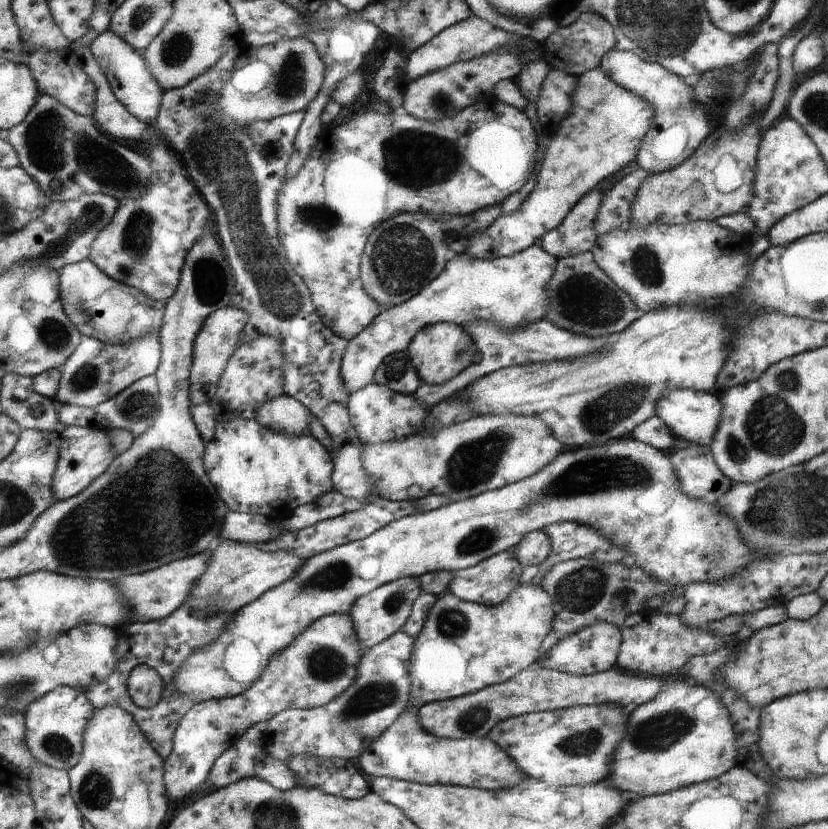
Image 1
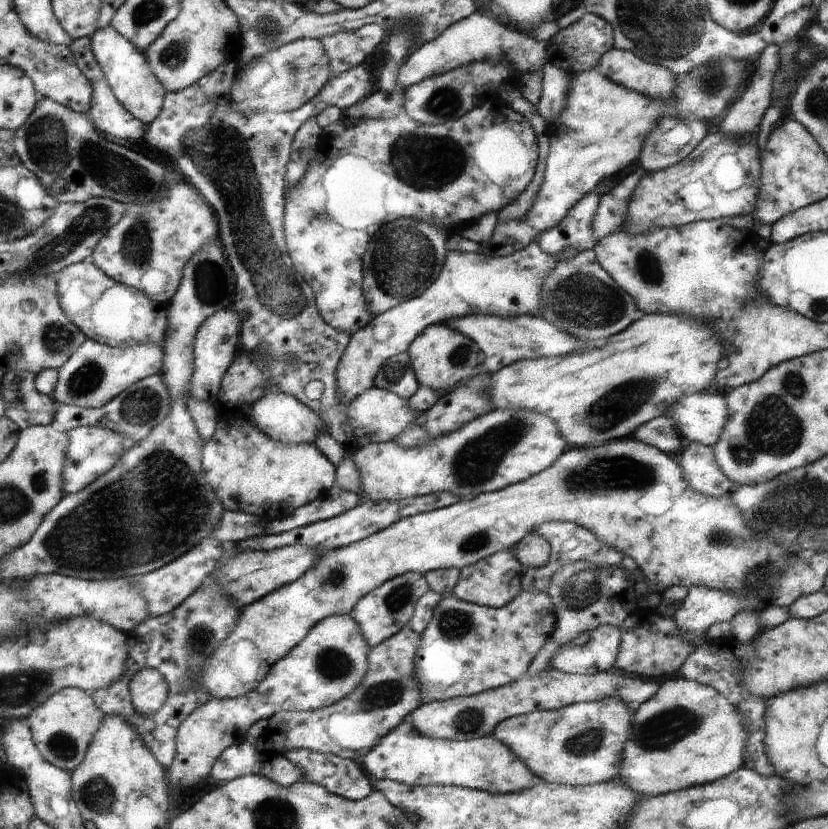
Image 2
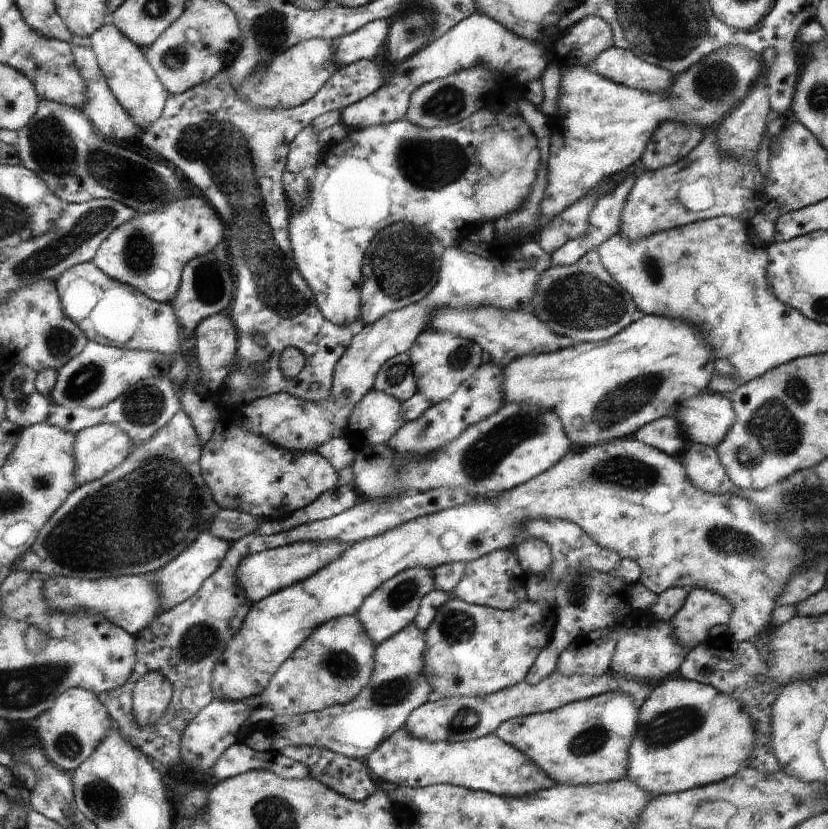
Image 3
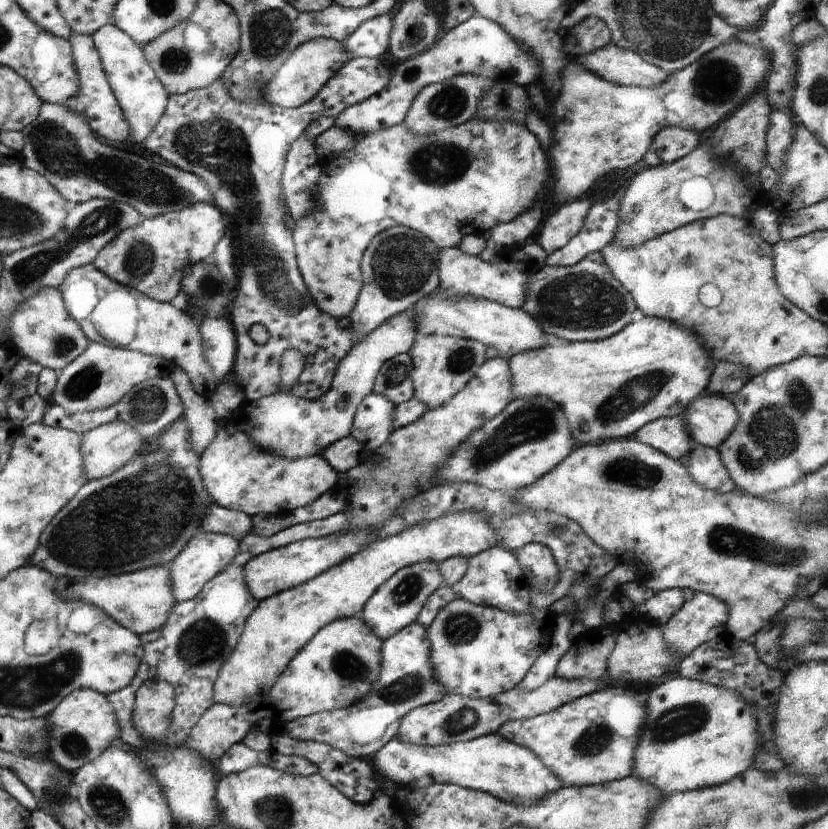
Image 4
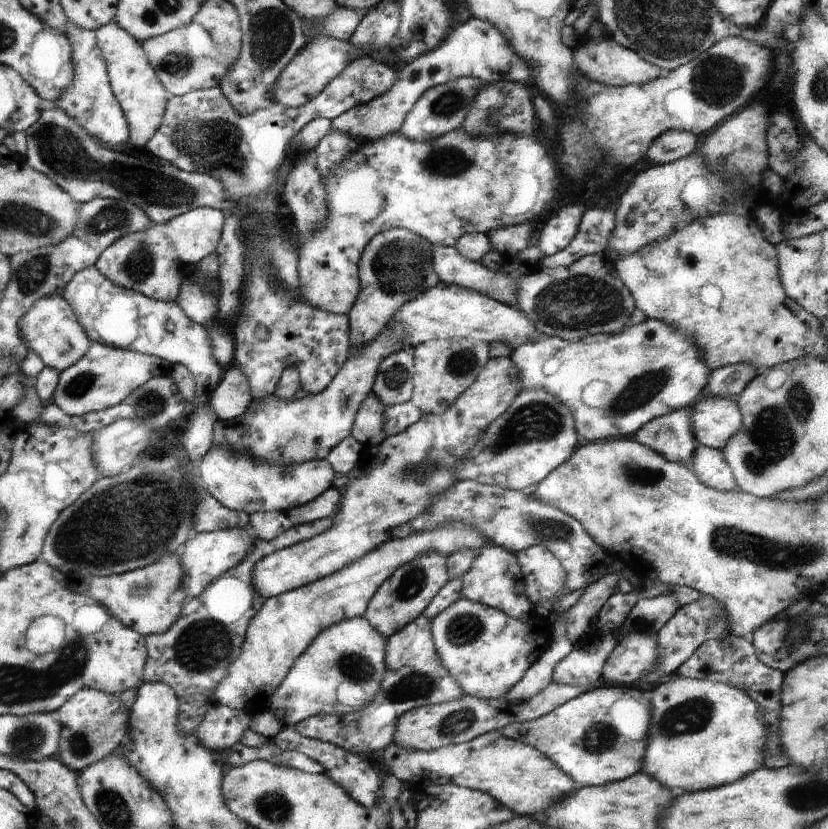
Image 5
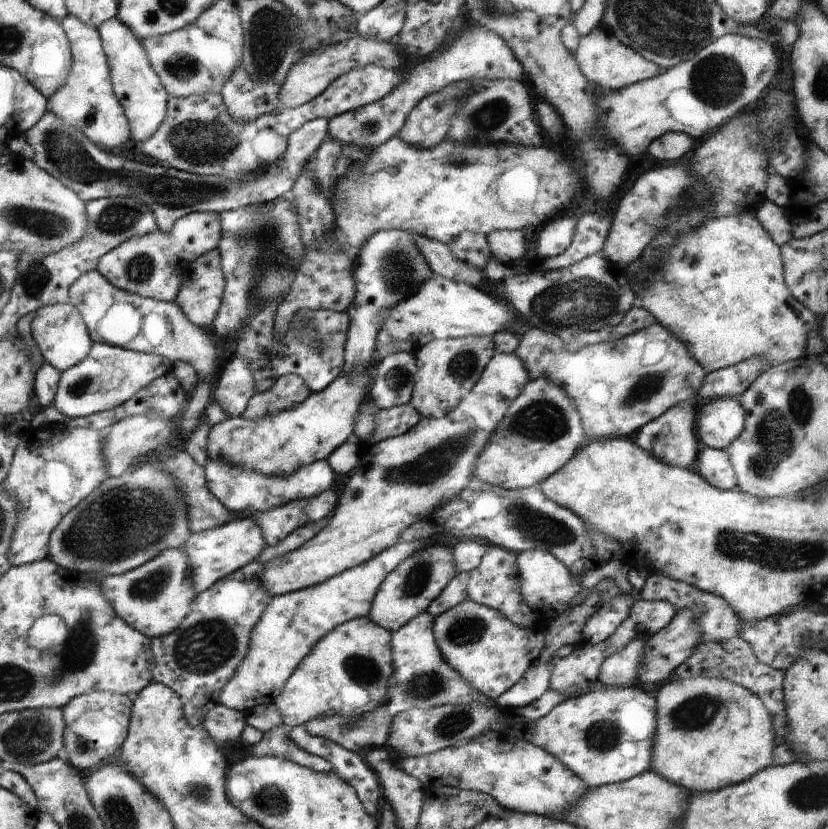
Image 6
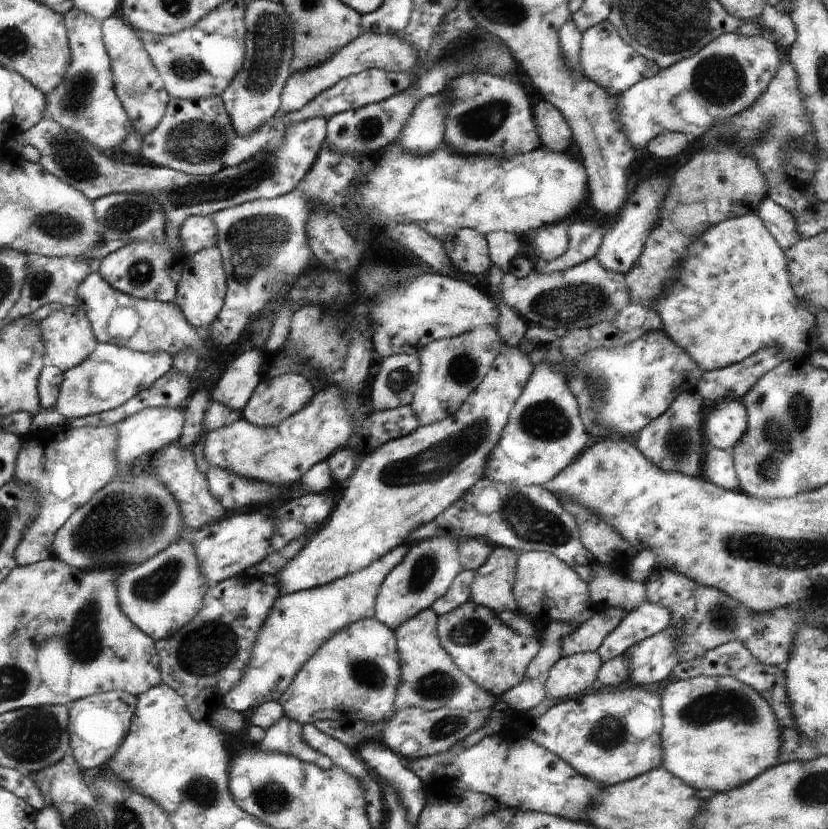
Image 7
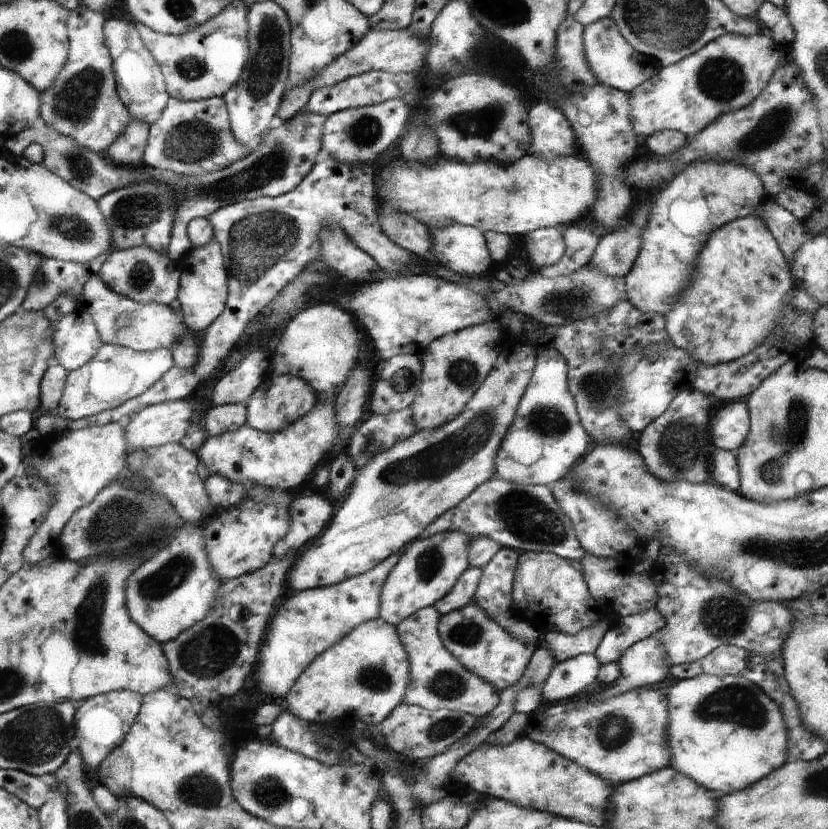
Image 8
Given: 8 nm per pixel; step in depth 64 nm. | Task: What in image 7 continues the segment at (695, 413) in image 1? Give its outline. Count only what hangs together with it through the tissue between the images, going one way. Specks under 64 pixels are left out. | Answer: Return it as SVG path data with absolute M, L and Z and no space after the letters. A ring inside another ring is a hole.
M722 399L717 402L710 402L704 410L707 414L705 417L705 427L707 428L707 437L710 447L732 451L736 444L743 438L747 432L748 418L747 407L740 400Z

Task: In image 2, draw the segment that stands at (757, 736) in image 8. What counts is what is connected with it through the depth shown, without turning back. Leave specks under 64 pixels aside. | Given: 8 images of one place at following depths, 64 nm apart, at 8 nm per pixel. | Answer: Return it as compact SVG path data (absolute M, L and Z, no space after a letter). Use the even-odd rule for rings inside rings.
M684 677L666 678L660 683L655 696L643 702L634 712L634 722L625 743L618 778L641 797L653 797L691 786L707 785L744 767L746 740L749 740L749 732L744 728L743 714L731 699L703 683Z

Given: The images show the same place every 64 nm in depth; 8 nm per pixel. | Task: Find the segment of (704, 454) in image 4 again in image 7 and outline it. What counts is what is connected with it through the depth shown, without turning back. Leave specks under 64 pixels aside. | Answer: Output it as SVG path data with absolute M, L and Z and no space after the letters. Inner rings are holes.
M709 447L705 458L704 472L704 478L719 487L739 490L739 477L730 451Z

